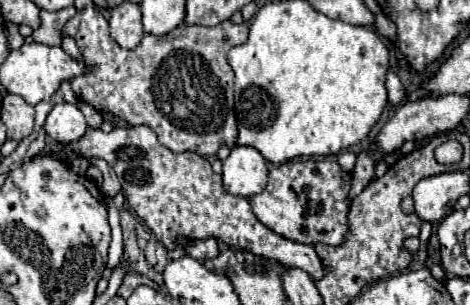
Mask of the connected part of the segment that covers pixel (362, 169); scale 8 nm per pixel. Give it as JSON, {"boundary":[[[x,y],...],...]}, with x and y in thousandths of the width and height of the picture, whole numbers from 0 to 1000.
{"boundary":[[[766,502],[757,548],[749,561],[749,620],[740,652],[749,659],[757,639],[770,633],[770,620],[796,587],[796,521],[783,502]]]}

